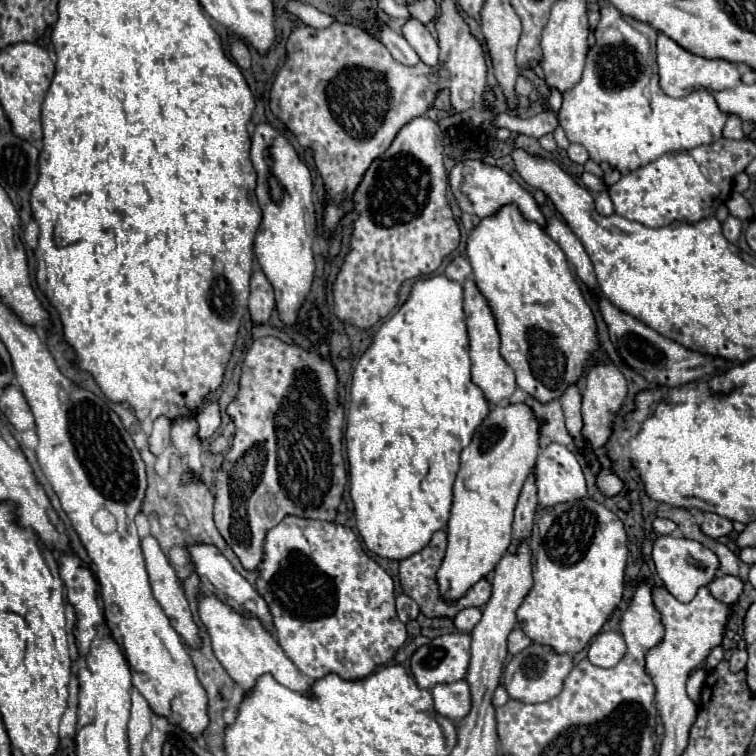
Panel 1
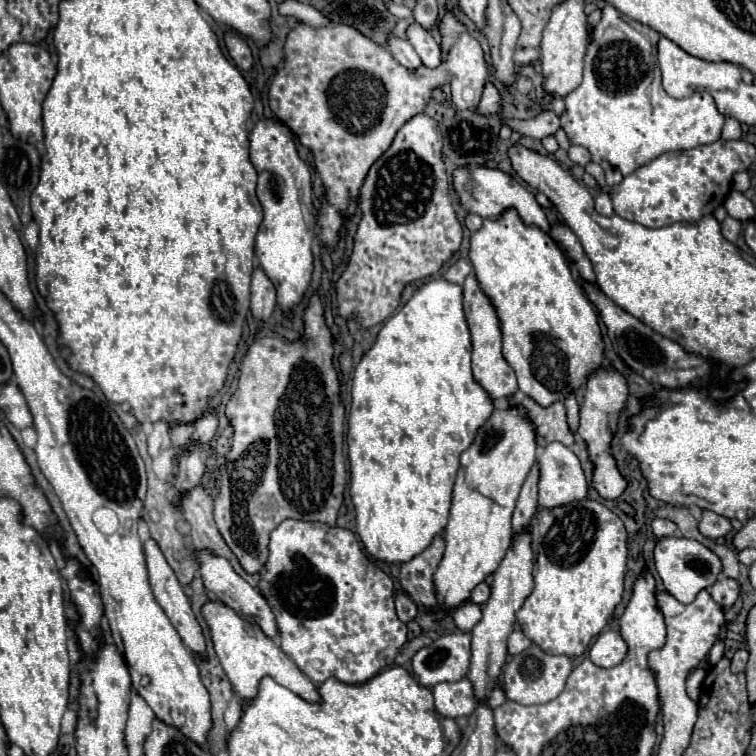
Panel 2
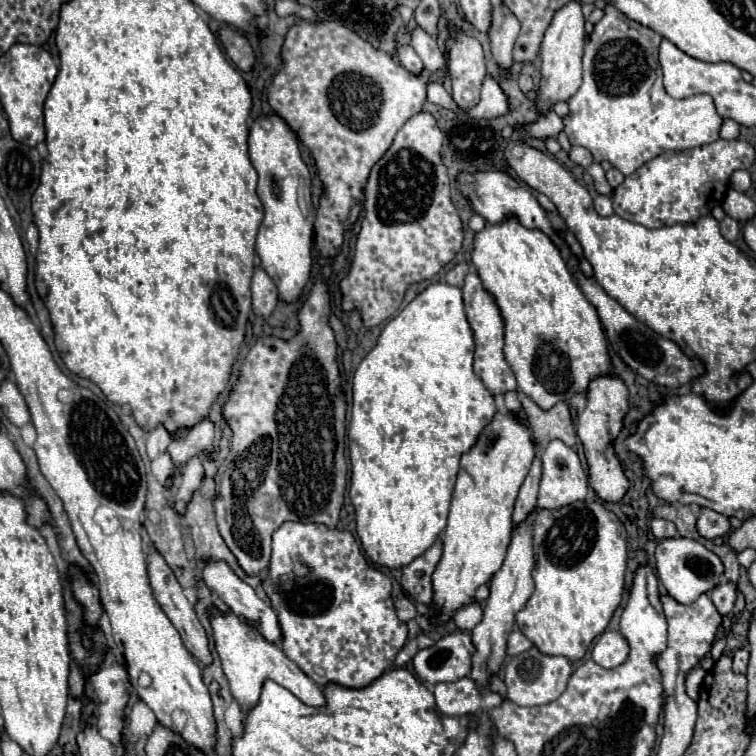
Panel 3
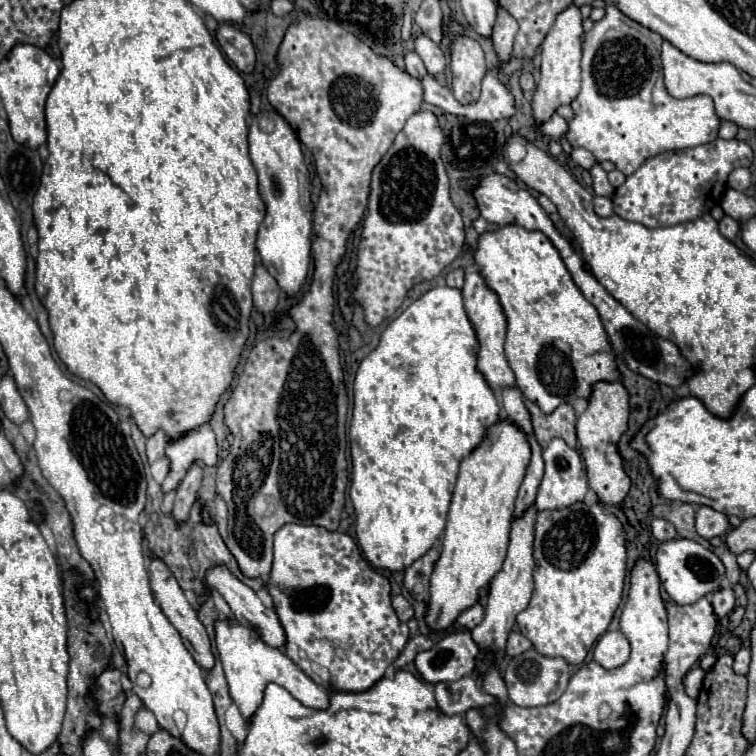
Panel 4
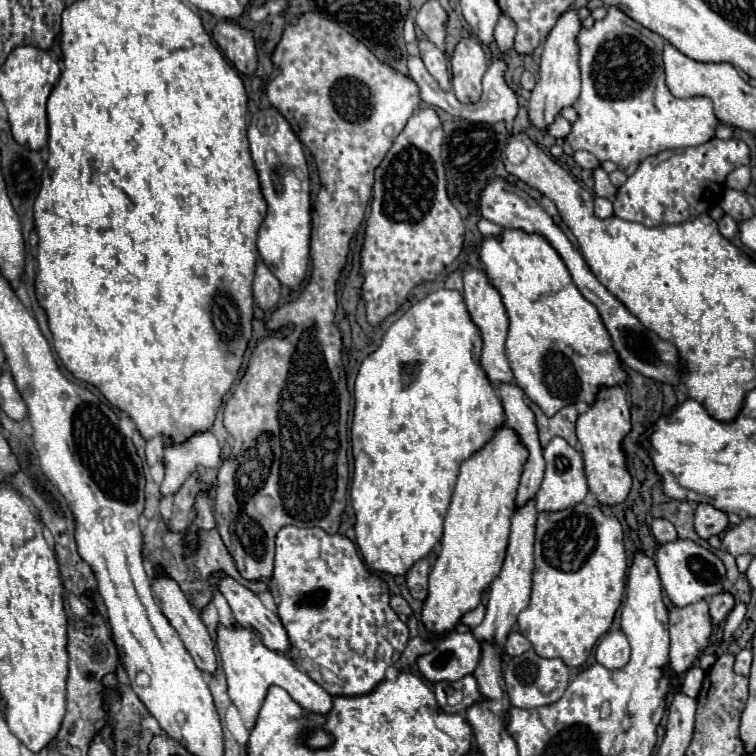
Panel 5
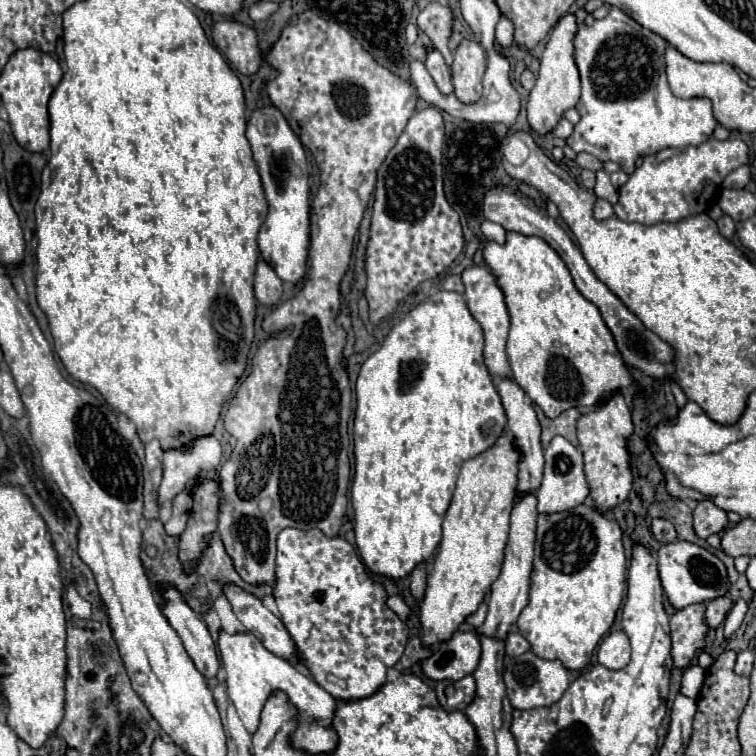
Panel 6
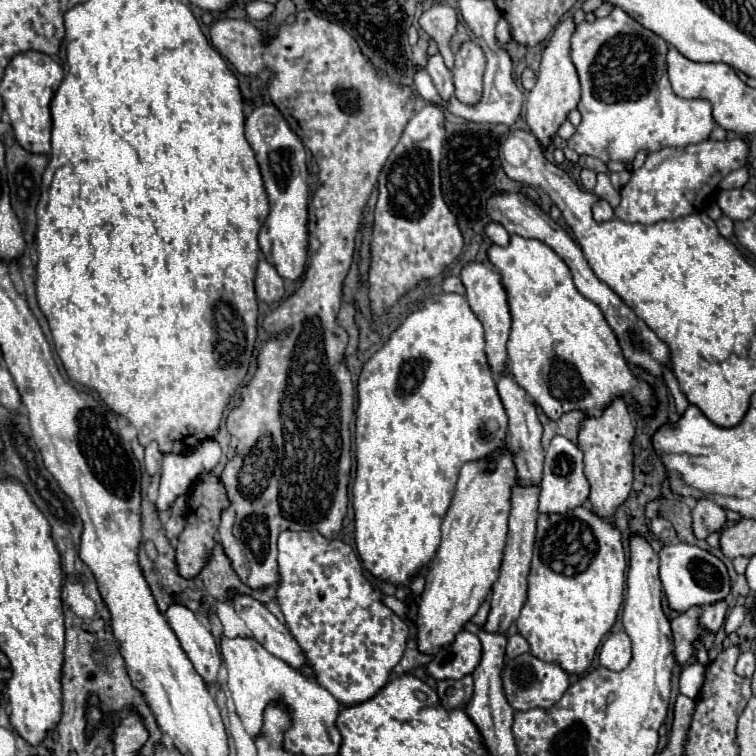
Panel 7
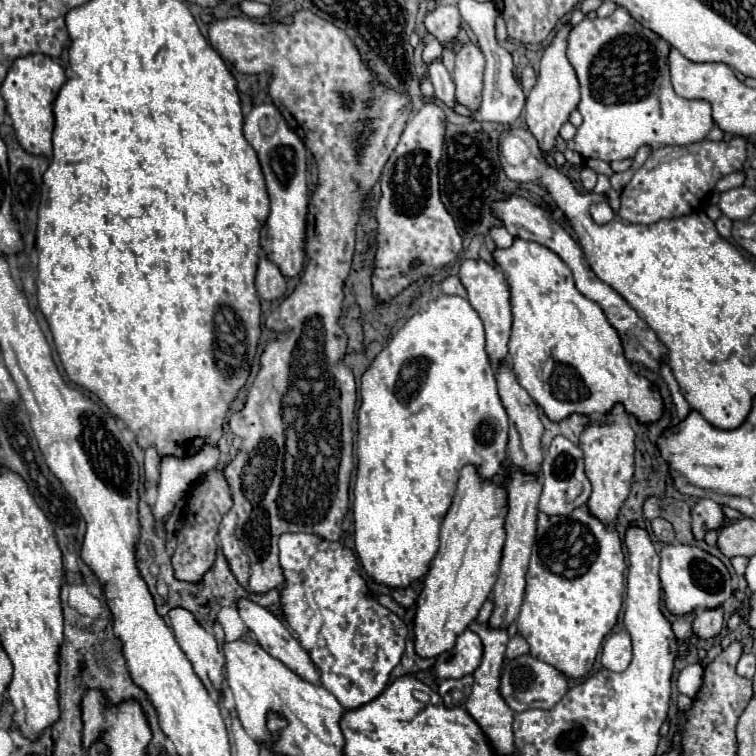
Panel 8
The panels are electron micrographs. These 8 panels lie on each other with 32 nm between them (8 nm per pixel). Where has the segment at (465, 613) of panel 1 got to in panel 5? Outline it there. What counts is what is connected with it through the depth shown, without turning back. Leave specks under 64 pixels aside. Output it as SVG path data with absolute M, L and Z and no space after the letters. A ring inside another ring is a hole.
M482 604L482 606L480 606L480 610L476 608L476 610L468 612L468 614L464 614L462 622L464 622L464 624L468 624L470 628L476 628L478 624L482 624L482 620L484 620L484 614L486 614L486 610L484 610L484 604Z

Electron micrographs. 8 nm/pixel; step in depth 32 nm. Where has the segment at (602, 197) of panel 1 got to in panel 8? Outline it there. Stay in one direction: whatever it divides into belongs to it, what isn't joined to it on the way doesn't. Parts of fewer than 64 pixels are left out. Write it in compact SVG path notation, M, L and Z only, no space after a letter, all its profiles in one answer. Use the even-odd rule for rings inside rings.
M598 202L598 204L592 204L590 216L592 216L592 220L596 224L602 226L602 224L608 224L614 218L614 212L612 212L612 208L606 202Z

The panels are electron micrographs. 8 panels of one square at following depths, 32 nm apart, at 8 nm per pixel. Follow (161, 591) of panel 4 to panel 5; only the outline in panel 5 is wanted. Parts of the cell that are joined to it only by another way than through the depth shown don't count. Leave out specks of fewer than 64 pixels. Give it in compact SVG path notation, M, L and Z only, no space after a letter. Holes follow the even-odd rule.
M154 576L154 580L152 580L152 590L156 592L156 596L158 596L158 600L160 600L160 608L162 608L164 616L168 618L168 622L172 624L172 628L180 634L180 638L182 638L186 650L188 650L190 656L194 658L194 664L196 664L204 674L212 676L212 674L216 672L218 662L216 662L212 638L210 638L210 634L208 634L204 622L200 620L198 612L188 604L188 600L186 600L186 596L182 594L182 590L178 588L178 584L176 584L174 580L166 578L166 576Z

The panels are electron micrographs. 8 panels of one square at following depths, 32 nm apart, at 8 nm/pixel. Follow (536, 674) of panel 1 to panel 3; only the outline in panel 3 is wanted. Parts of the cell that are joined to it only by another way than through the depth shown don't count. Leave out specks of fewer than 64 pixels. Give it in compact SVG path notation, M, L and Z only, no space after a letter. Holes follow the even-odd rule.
M532 646L528 652L522 652L520 656L510 658L510 662L504 668L508 700L512 700L518 706L548 704L566 690L566 684L568 684L568 678L572 676L572 672L574 672L574 668L564 656L546 656Z

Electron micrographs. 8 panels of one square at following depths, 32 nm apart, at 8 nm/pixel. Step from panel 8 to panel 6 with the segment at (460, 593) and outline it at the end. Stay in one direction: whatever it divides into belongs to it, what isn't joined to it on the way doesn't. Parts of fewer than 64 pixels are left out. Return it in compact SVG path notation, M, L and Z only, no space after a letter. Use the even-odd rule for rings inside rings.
M504 434L498 438L496 446L492 446L478 458L466 460L460 468L456 490L442 522L442 542L438 546L434 560L428 564L428 584L426 584L422 604L420 604L420 626L422 626L420 640L424 648L450 640L454 632L460 628L460 624L464 624L466 618L478 610L492 582L500 574L504 548L508 540L508 518L510 518L512 500L514 500L516 484L518 484L518 458L520 458L518 450L512 446L510 438Z

